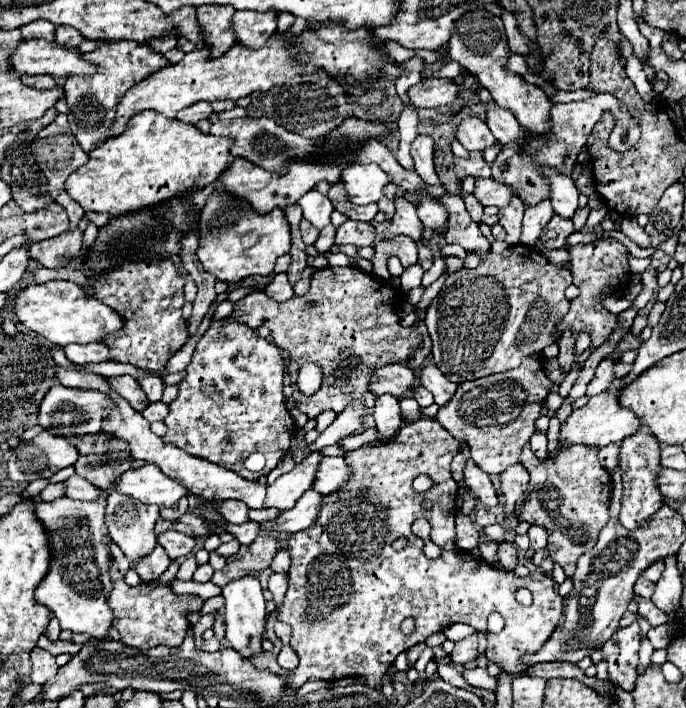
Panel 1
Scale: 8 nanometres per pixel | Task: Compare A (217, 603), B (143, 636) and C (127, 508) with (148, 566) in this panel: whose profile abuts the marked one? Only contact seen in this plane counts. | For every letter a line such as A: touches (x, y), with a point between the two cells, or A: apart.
A: apart
B: touches (149, 580)
C: touches (145, 554)

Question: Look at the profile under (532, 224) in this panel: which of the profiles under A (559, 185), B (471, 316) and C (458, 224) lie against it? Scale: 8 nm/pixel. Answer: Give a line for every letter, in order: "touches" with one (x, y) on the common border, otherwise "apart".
A: touches (552, 206)
B: touches (527, 245)
C: apart

